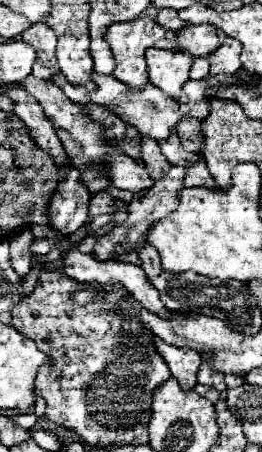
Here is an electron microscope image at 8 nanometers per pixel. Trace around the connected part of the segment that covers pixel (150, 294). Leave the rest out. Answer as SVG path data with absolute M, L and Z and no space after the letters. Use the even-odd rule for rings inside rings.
M79 249L67 251L65 257L63 257L63 263L65 263L65 275L75 279L75 281L99 281L101 285L121 285L135 299L143 301L143 305L147 305L147 309L151 309L153 313L167 313L165 305L159 299L159 291L151 285L151 281L147 281L147 275L143 273L143 269L139 265L125 263L125 261L115 261L115 259L99 261L91 253L81 253Z

